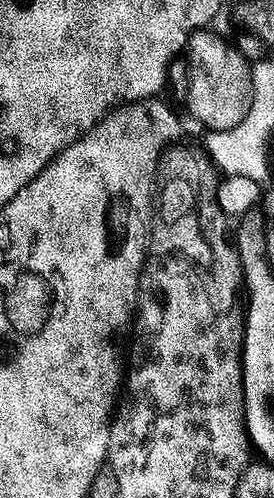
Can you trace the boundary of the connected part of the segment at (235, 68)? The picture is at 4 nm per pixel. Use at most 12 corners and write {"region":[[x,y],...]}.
{"region":[[211,28],[188,38],[188,109],[205,130],[238,127],[252,66]]}

